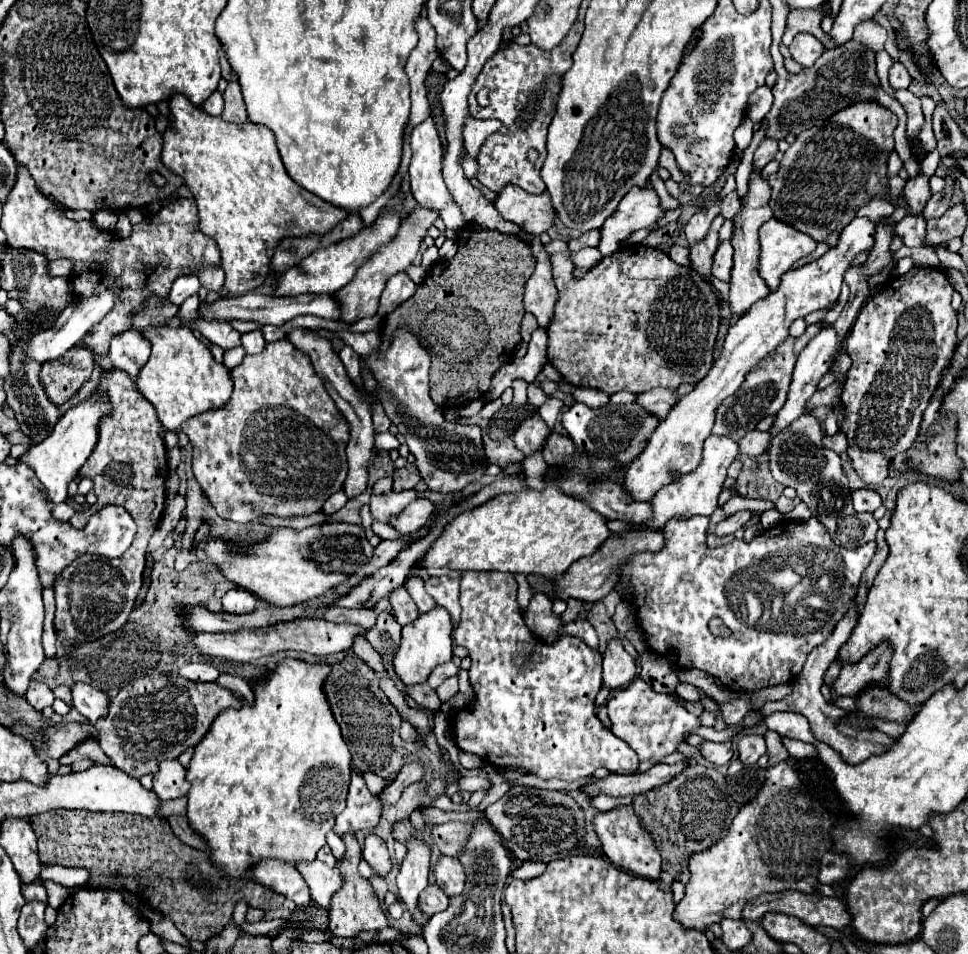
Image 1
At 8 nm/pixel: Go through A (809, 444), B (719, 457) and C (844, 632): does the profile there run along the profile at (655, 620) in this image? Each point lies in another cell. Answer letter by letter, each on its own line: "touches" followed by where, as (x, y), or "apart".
A: touches (833, 539)
B: touches (684, 517)
C: touches (824, 642)

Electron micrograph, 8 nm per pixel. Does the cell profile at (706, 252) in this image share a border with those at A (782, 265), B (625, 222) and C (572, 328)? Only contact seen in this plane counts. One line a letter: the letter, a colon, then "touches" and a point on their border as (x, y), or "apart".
A: apart
B: apart
C: touches (699, 273)

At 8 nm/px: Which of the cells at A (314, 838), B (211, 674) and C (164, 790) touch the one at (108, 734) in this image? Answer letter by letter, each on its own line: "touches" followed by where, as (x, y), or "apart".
A: touches (216, 717)
B: touches (194, 680)
C: touches (163, 760)

